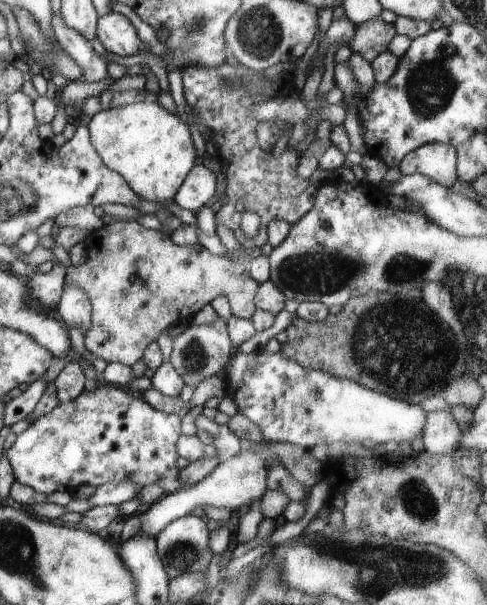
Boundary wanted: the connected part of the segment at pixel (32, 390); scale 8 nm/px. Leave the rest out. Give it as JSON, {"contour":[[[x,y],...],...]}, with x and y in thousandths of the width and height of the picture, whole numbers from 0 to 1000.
{"contour":[[[78,626],[78,631],[60,635],[57,645],[39,651],[31,658],[23,658],[12,666],[6,698],[18,707],[31,698],[49,694],[70,678],[72,668],[82,661],[82,656],[92,650],[99,633],[88,626]]]}

